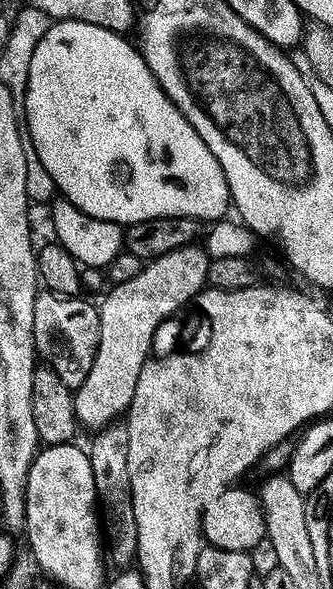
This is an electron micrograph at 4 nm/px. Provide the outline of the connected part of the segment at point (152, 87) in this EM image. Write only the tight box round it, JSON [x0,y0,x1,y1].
[21,21,232,227]

